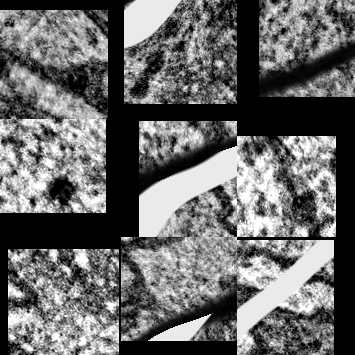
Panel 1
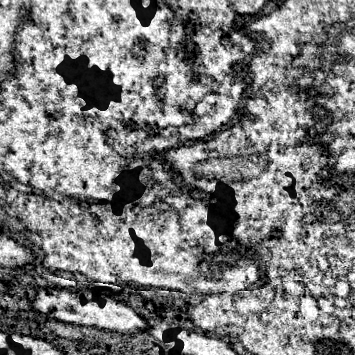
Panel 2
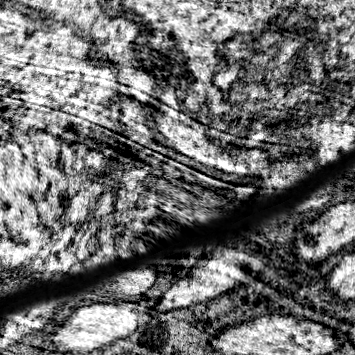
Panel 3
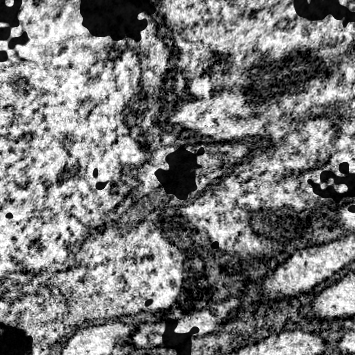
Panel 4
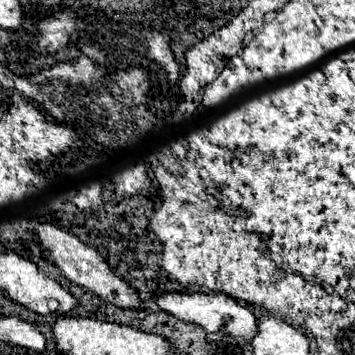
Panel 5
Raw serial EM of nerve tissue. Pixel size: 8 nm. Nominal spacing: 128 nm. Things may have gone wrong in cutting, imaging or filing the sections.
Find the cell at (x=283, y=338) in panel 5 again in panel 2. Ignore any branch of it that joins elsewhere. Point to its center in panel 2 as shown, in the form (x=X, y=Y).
(x=216, y=353)

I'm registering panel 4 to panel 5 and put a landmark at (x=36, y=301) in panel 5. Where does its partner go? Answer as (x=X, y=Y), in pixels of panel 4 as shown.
(x=318, y=315)

